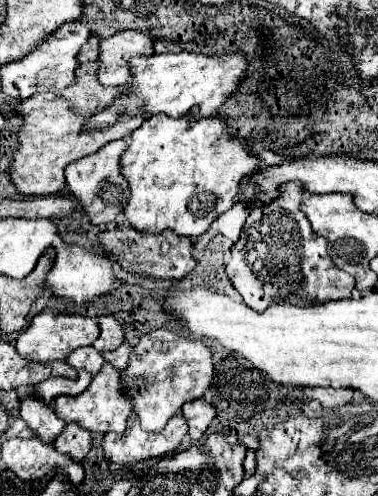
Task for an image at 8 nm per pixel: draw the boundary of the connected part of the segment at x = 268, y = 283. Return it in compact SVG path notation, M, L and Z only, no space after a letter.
M286 183L276 201L256 207L242 227L240 243L232 247L226 275L244 303L254 311L264 311L274 299L290 299L294 305L316 305L332 299L346 299L354 289L354 277L338 269L328 253L328 241L318 237L306 215L300 211L302 185Z

